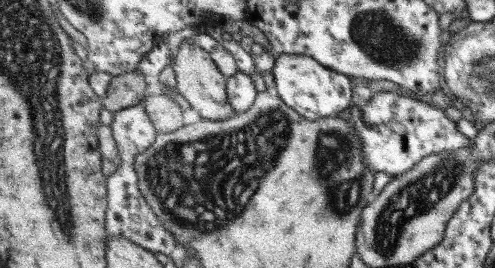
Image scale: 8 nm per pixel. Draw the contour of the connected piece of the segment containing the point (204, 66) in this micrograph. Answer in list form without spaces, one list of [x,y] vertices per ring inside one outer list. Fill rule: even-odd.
[[[189,39],[184,40],[172,62],[176,73],[176,92],[185,98],[202,118],[221,122],[235,116],[234,106],[230,104],[227,92],[228,77],[218,68],[210,52],[190,43]]]

